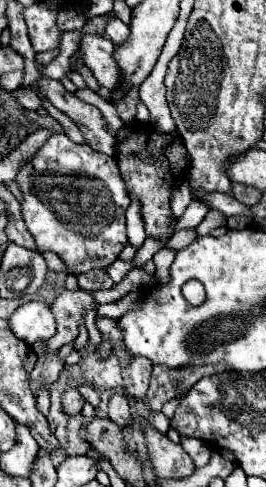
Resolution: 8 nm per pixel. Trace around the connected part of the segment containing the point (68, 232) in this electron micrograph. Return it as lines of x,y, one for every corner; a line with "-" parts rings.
53,134
37,152
37,156
21,166
17,184
23,192
23,220
33,234
39,252
55,252
67,266
69,274
79,276
89,270
105,270
119,258
119,252
127,244
125,210
129,208
131,200
113,156
99,154
87,144
75,144
65,134

